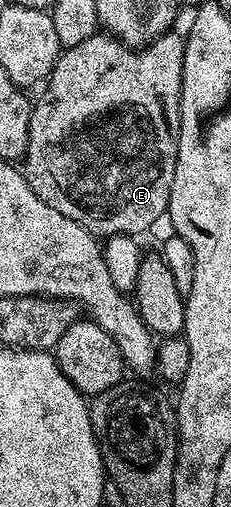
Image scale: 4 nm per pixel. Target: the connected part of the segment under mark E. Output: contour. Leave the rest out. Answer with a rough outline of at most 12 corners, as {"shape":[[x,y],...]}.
{"shape":[[186,40],[65,48],[24,174],[96,237],[166,215]]}

